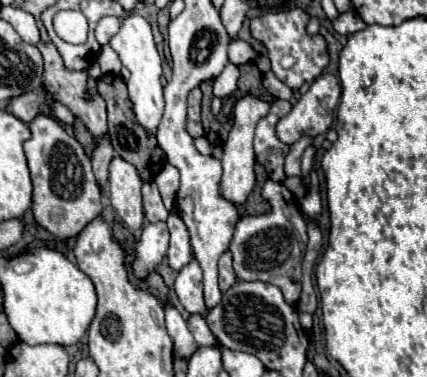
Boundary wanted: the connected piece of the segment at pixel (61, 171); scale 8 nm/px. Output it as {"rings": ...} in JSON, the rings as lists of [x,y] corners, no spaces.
{"rings":[[[38,115],[30,125],[32,137],[24,143],[30,175],[32,175],[32,211],[34,219],[60,239],[76,237],[92,219],[104,211],[102,189],[92,173],[90,157],[82,145],[68,135],[62,125],[46,115]]]}

